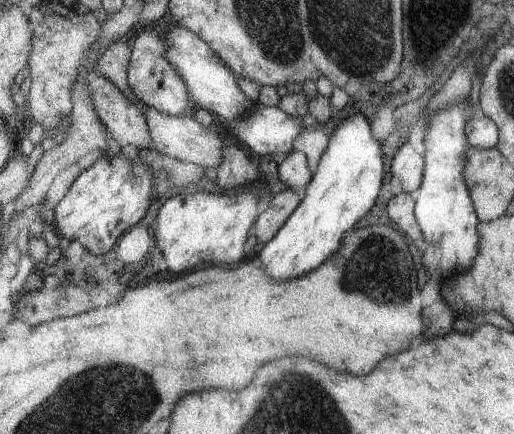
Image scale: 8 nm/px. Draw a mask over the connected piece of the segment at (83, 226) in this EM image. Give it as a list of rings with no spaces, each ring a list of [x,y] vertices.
[[[120,153],[97,159],[73,180],[67,193],[53,209],[57,234],[77,240],[91,254],[109,253],[117,238],[137,222],[153,196],[152,170],[146,170],[138,159],[129,160]]]

